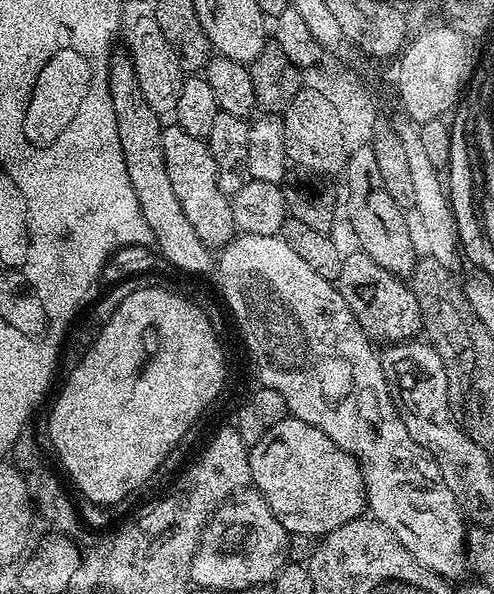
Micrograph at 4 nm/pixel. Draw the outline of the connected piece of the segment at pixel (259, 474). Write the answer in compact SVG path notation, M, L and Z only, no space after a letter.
M294 418L282 420L277 422L277 426L273 426L273 430L269 430L269 434L265 434L265 438L261 438L261 442L250 445L249 451L251 454L251 484L257 489L259 495L265 498L265 502L273 510L277 522L281 522L281 526L289 534L305 534L306 536L322 538L328 532L337 530L341 526L348 524L350 520L358 520L364 515L367 503L367 488L363 485L363 470L359 461L345 449L338 448L317 426L309 426L305 422Z

